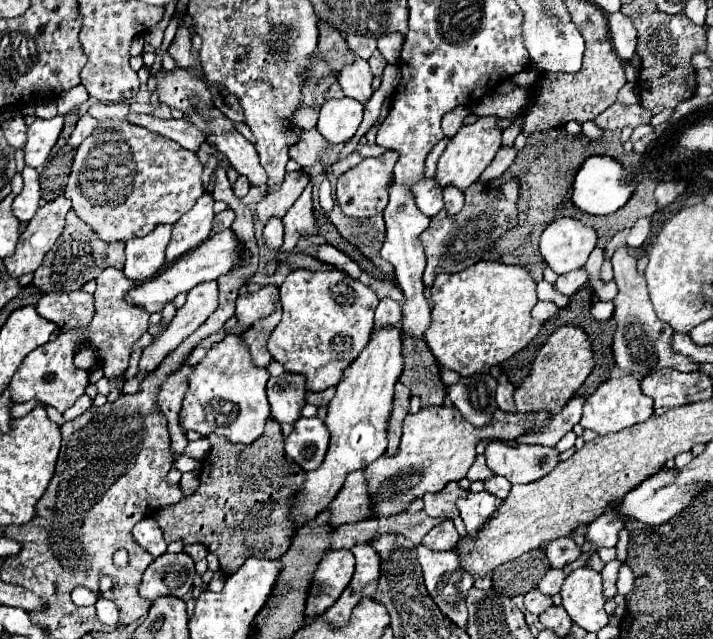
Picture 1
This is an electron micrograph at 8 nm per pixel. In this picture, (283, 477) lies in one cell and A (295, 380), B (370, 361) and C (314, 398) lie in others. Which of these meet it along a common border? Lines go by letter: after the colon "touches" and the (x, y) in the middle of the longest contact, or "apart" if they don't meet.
A: touches (276, 420)
B: touches (290, 505)
C: apart

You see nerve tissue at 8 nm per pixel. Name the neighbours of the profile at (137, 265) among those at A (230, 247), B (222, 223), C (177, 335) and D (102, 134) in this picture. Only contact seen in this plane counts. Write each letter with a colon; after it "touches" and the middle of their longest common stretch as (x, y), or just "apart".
A: touches (152, 275)
B: apart
C: apart
D: touches (149, 232)

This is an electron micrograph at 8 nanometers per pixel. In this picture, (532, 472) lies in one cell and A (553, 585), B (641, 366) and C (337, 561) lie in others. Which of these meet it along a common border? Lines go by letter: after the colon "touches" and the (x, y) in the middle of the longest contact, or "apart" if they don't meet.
A: apart
B: apart
C: apart

